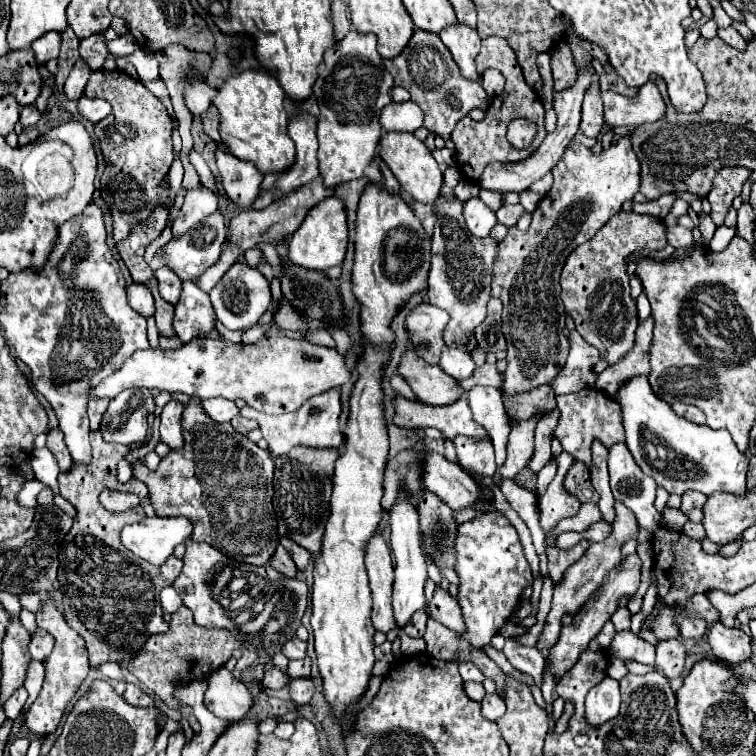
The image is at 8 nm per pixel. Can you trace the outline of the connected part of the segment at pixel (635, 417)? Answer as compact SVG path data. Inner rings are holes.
M636 375L624 381L614 401L622 409L622 423L626 431L626 447L636 459L638 467L664 487L668 493L682 495L688 489L712 495L714 491L744 495L748 457L738 451L728 431L714 431L708 425L696 425L678 417L668 403L658 399L644 375Z

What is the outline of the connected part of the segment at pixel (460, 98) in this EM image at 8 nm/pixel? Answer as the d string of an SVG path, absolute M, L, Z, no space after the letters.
M416 29L412 39L408 41L408 47L404 47L402 55L396 59L386 59L384 67L392 75L394 85L404 87L412 95L412 101L422 109L424 127L430 133L440 135L444 141L450 139L456 123L464 115L468 115L468 111L476 107L484 111L488 109L490 97L486 95L482 83L464 79L464 75L460 75L460 67L456 65L456 61L452 59L450 51L438 35Z

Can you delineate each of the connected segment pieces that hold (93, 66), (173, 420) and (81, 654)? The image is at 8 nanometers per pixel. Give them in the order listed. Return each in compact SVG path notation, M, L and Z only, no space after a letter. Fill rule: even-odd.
M92 35L89 39L84 39L82 47L80 47L80 53L82 53L82 59L86 61L92 71L102 69L108 57L106 39L102 35ZM84 43L86 43L86 47L84 47Z
M170 401L164 405L160 415L160 437L162 437L162 443L166 443L170 449L180 449L184 445L182 427L180 427L182 411L184 411L184 405L180 401Z
M50 597L42 599L42 613L38 613L36 619L38 619L38 627L46 629L56 639L56 643L54 643L52 655L44 661L46 679L44 679L40 695L36 697L36 701L30 705L30 709L26 713L26 727L34 735L38 735L38 737L46 737L46 735L50 735L50 733L56 731L56 727L58 727L58 723L60 723L60 719L64 715L64 709L66 709L68 701L74 697L74 693L78 691L80 683L88 675L90 665L88 665L88 651L86 651L84 639L78 635L78 631L74 631L64 621L62 613L56 609L56 605L54 605L54 601Z

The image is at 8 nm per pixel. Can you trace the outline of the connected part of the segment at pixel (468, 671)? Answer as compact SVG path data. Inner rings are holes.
M458 663L460 665L460 675L462 675L462 679L464 681L478 681L478 683L482 683L486 677L480 673L480 669L478 667L474 667L472 663Z

